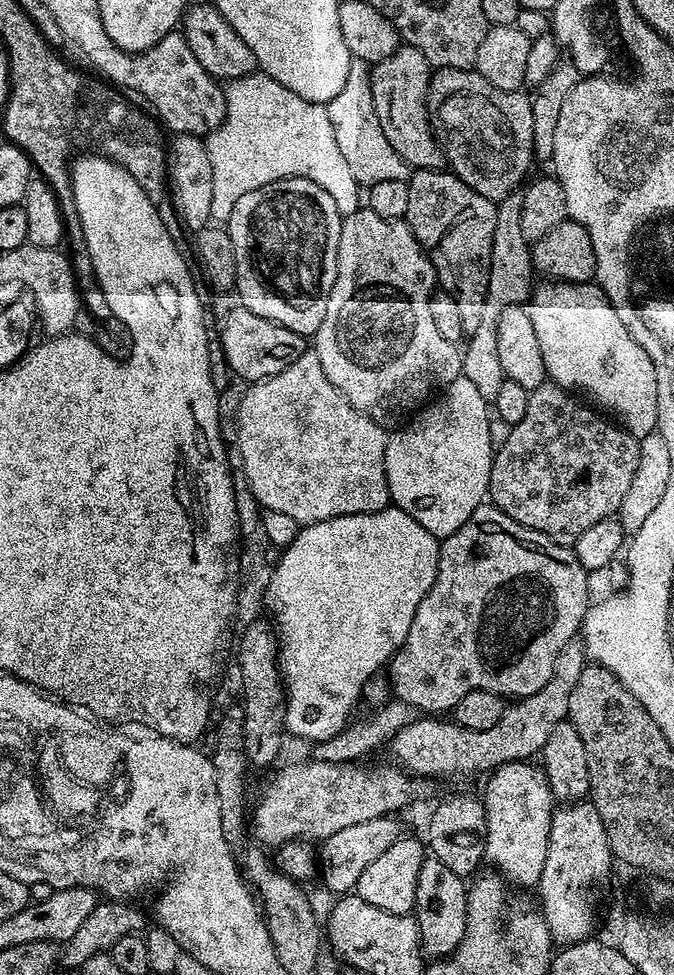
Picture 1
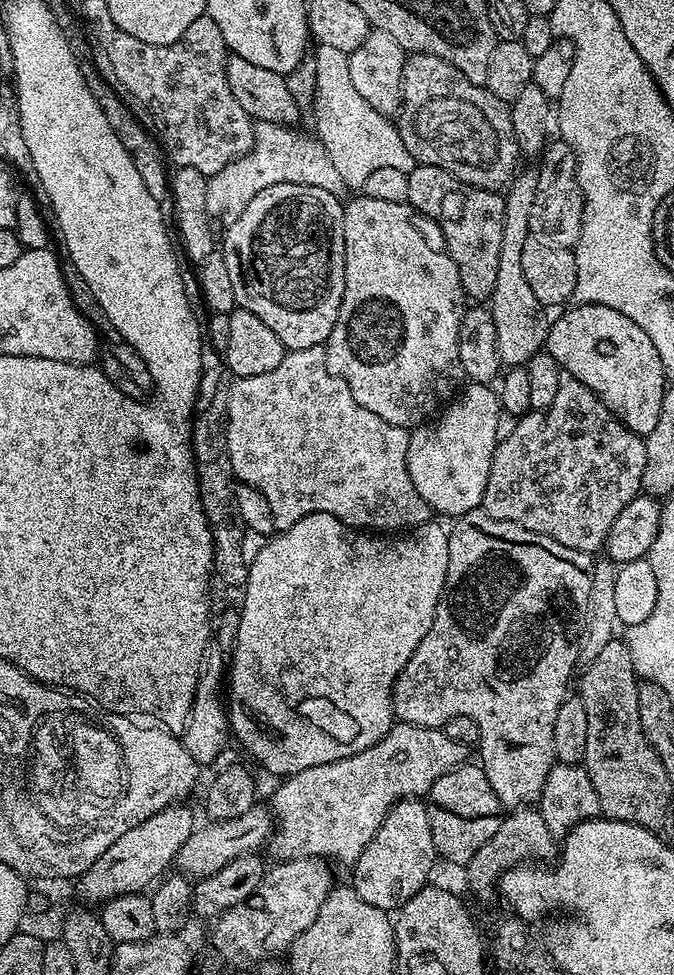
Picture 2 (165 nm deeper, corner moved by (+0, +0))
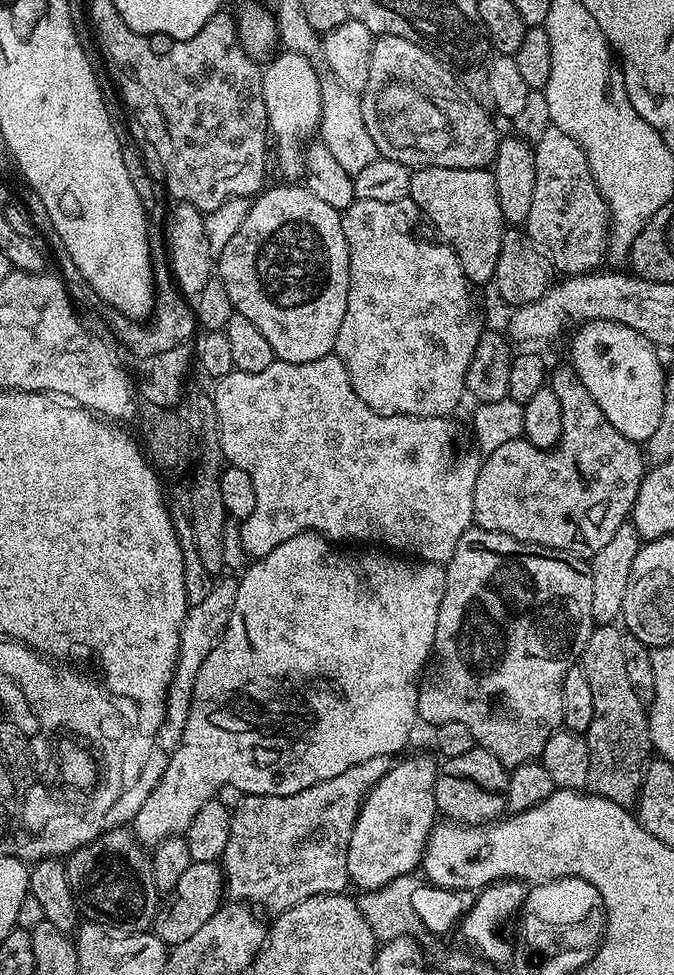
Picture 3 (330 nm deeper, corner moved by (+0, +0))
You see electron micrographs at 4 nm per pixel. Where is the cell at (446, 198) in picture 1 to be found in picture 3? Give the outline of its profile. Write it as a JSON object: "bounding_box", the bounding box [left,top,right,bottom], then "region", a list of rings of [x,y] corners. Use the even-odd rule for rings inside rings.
{"bounding_box":[409,168,506,286],"region":[[[417,168],[410,178],[409,197],[440,231],[439,239],[454,250],[473,286],[493,279],[506,221],[498,206],[498,190],[488,168]]]}

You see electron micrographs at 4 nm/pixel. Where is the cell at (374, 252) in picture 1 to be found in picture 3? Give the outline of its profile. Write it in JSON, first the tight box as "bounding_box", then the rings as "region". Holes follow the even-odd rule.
{"bounding_box":[334,198,486,418],"region":[[[409,198],[398,202],[366,202],[358,200],[353,202],[341,215],[342,234],[346,234],[348,247],[348,261],[350,262],[350,286],[348,287],[348,301],[346,314],[342,314],[342,327],[338,330],[334,354],[342,358],[346,370],[350,374],[350,382],[354,386],[354,394],[383,416],[421,416],[434,418],[442,416],[451,417],[452,411],[460,404],[460,399],[465,399],[466,370],[470,366],[470,358],[474,358],[474,346],[478,346],[478,338],[486,330],[484,312],[480,309],[480,300],[476,297],[477,289],[468,281],[462,270],[462,262],[454,254],[454,250],[443,242],[431,244],[428,240],[419,240],[412,231],[416,228],[416,219],[421,219],[420,207]]]}

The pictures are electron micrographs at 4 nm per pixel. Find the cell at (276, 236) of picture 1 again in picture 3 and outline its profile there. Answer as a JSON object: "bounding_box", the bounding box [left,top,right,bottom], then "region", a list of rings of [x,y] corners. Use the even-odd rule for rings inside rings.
{"bounding_box":[218,182,350,364],"region":[[[288,182],[281,185],[281,188],[265,187],[249,203],[238,234],[226,242],[226,250],[222,250],[218,258],[218,278],[226,286],[226,294],[230,294],[234,311],[258,326],[266,342],[270,342],[276,359],[295,364],[314,362],[333,355],[338,330],[342,327],[342,314],[346,314],[350,286],[346,234],[342,234],[341,213],[314,198],[308,188],[292,188],[296,186]]]}

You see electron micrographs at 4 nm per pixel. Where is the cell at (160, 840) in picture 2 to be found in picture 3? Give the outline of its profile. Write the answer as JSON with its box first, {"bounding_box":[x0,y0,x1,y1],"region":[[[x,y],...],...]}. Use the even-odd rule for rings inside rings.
{"bounding_box":[130,532,445,846],"region":[[[303,532],[302,534],[296,534],[294,538],[290,538],[286,542],[282,542],[282,546],[274,546],[274,550],[270,550],[270,554],[253,559],[244,568],[238,580],[238,594],[234,598],[234,606],[230,610],[230,618],[226,622],[224,633],[220,635],[220,641],[212,647],[210,654],[206,654],[206,662],[202,662],[202,670],[198,670],[198,678],[194,678],[190,714],[186,714],[186,726],[182,730],[182,738],[178,742],[178,746],[172,749],[168,756],[168,764],[164,767],[164,773],[158,782],[158,786],[154,786],[154,790],[150,790],[150,798],[146,798],[146,802],[142,802],[142,810],[138,810],[138,814],[130,821],[131,831],[135,832],[136,839],[140,841],[141,845],[155,846],[162,843],[166,838],[187,833],[190,822],[194,822],[194,814],[198,814],[198,810],[202,810],[202,806],[206,802],[217,799],[218,794],[220,794],[223,788],[237,788],[240,794],[250,796],[289,796],[290,794],[298,794],[298,790],[306,790],[306,786],[314,786],[318,782],[326,782],[326,778],[335,778],[336,775],[350,770],[350,766],[358,766],[358,762],[366,762],[366,758],[378,758],[379,756],[395,757],[397,754],[405,751],[403,748],[407,746],[408,739],[412,736],[412,727],[418,724],[418,717],[416,715],[418,710],[418,694],[416,693],[418,677],[423,673],[432,655],[434,630],[438,626],[438,606],[442,606],[442,594],[444,593],[445,569],[439,563],[417,562],[412,558],[401,558],[399,555],[393,554],[388,550],[347,552],[344,548],[347,547],[337,546],[328,537],[323,536],[321,532]]]}

